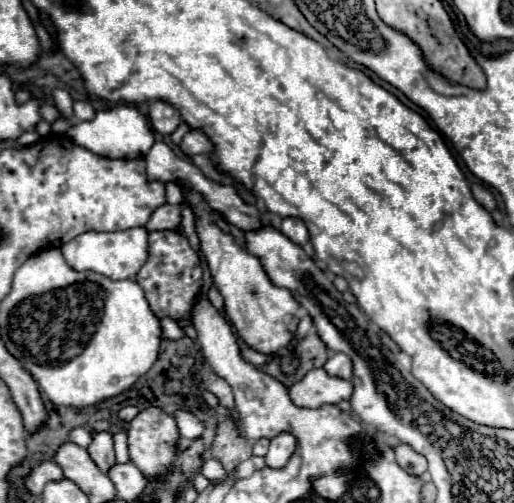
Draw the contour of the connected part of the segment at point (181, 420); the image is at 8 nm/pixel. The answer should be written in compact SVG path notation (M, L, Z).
M176 410L172 416L174 416L176 424L178 424L180 438L184 438L186 442L192 442L194 438L200 438L204 434L204 424L192 412Z

